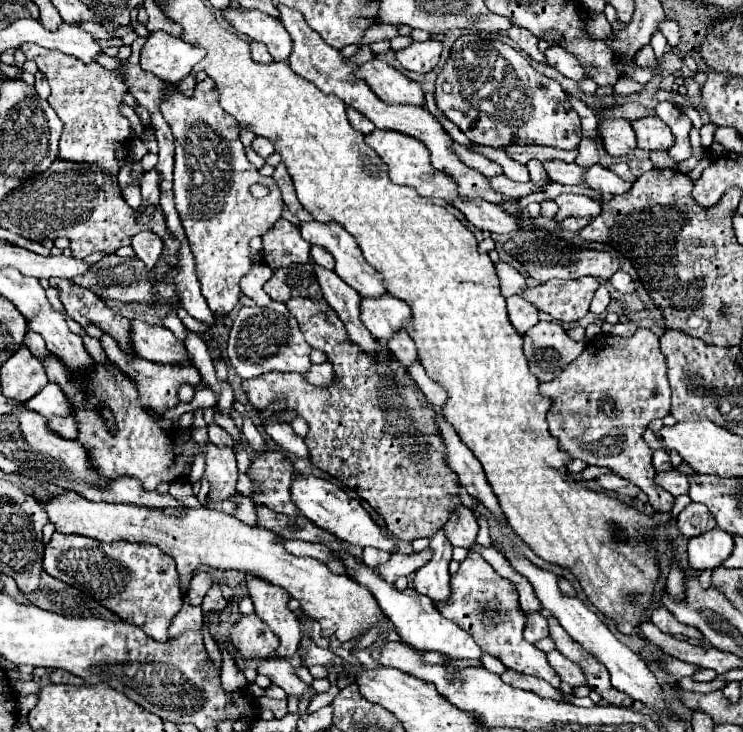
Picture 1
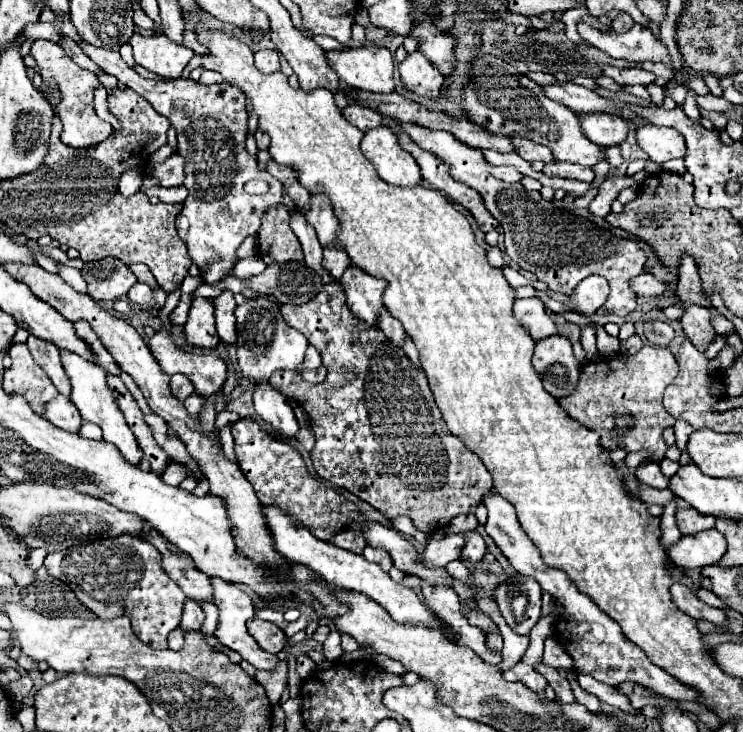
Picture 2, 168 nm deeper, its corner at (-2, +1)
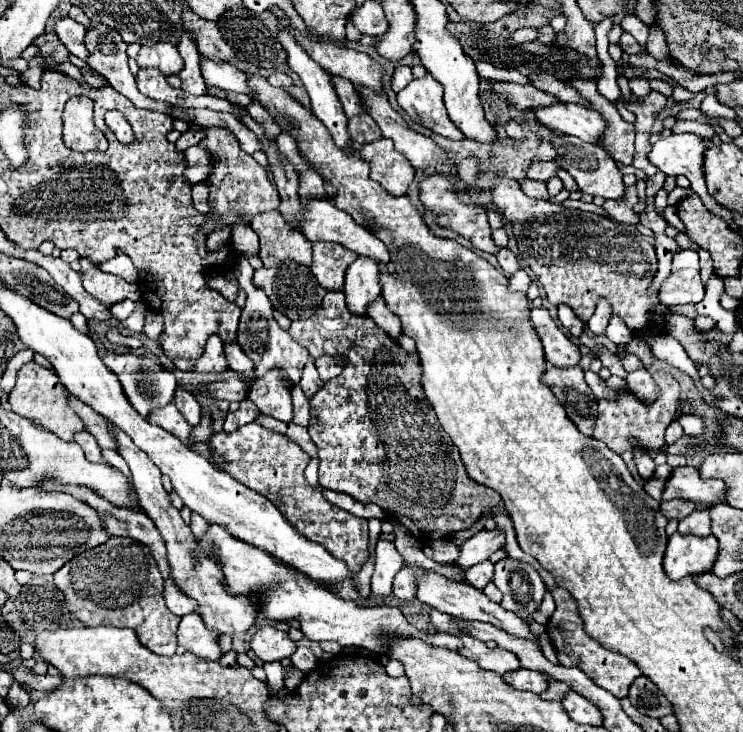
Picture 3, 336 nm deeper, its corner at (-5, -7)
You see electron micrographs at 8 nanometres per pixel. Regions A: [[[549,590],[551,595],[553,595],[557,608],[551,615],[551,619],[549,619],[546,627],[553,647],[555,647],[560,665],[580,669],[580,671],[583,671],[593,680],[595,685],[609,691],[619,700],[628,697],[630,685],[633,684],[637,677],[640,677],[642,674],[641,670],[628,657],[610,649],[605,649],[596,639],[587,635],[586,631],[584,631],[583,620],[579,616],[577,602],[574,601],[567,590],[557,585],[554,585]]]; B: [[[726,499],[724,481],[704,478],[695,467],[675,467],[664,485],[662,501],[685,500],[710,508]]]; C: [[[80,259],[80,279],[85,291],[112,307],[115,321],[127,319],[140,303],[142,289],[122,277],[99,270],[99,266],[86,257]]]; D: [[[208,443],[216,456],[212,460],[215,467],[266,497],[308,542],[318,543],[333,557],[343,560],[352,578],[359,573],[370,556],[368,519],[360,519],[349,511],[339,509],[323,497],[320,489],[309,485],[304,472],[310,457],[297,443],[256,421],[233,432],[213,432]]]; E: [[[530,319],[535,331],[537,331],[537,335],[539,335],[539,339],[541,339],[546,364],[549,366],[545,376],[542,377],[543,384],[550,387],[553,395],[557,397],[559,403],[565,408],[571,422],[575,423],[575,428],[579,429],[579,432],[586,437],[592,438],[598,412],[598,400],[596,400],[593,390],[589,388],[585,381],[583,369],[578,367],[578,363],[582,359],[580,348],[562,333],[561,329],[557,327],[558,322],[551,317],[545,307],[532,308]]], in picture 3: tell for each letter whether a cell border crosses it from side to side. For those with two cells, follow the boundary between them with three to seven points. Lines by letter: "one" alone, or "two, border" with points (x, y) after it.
A: one
B: one
C: two, border (138, 303), (130, 298), (125, 298), (116, 302), (112, 307)
D: one
E: two, border (549, 366), (563, 367), (577, 366)

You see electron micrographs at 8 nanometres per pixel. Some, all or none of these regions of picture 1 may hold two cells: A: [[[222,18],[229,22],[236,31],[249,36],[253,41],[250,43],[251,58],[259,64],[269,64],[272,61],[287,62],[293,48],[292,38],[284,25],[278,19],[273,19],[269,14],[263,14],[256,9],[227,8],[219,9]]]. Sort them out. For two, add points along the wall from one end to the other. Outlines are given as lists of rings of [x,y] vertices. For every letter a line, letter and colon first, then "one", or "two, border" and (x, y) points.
A: two, border (253, 41), (260, 41), (274, 60)

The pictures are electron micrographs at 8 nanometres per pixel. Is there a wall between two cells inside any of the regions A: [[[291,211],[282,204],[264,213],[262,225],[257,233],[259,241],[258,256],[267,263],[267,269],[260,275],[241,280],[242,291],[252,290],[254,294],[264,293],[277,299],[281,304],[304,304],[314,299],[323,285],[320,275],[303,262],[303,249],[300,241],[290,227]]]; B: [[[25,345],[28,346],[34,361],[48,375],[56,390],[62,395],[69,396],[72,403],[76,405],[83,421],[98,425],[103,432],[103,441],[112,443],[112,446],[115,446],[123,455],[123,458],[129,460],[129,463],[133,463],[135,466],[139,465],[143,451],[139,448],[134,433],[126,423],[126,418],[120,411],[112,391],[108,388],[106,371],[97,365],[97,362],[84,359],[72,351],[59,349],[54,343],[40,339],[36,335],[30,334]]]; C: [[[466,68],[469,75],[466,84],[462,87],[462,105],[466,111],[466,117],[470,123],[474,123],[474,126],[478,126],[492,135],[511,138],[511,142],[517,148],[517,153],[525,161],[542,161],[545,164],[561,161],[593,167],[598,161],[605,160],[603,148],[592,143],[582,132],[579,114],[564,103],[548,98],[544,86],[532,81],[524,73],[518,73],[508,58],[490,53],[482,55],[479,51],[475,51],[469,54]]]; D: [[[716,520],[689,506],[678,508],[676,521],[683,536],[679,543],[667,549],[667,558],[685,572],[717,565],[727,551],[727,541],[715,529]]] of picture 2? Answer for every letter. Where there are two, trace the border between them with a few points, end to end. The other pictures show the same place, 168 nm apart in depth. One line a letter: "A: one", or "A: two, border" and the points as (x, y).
A: two, border (302, 261), (273, 262), (267, 266)
B: two, border (59, 349), (59, 359), (70, 385), (70, 395)
C: two, border (510, 137), (517, 135), (544, 144), (557, 160)
D: two, border (714, 528), (698, 532), (683, 535)

